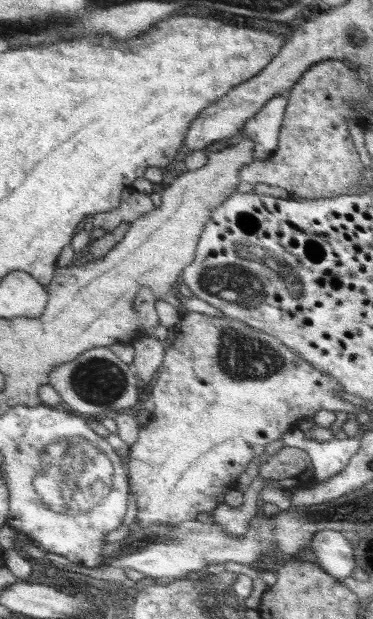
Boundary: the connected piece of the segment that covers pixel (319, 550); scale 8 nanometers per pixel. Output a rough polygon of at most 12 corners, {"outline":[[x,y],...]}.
{"outline":[[334,530],[310,542],[317,564],[337,579],[357,570],[352,548]]}

